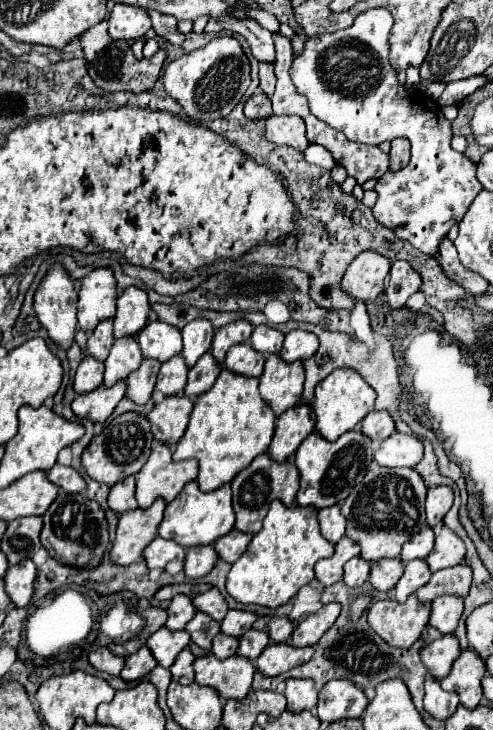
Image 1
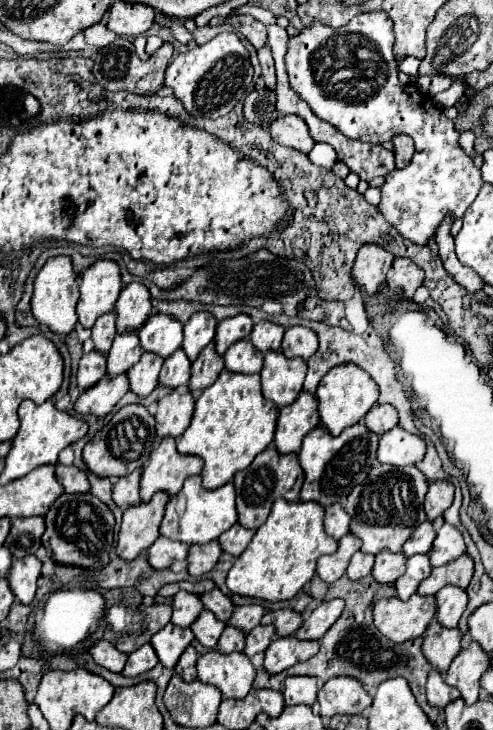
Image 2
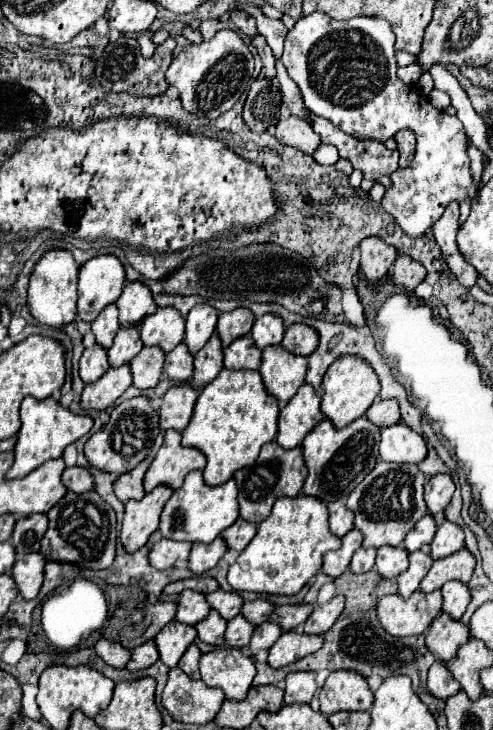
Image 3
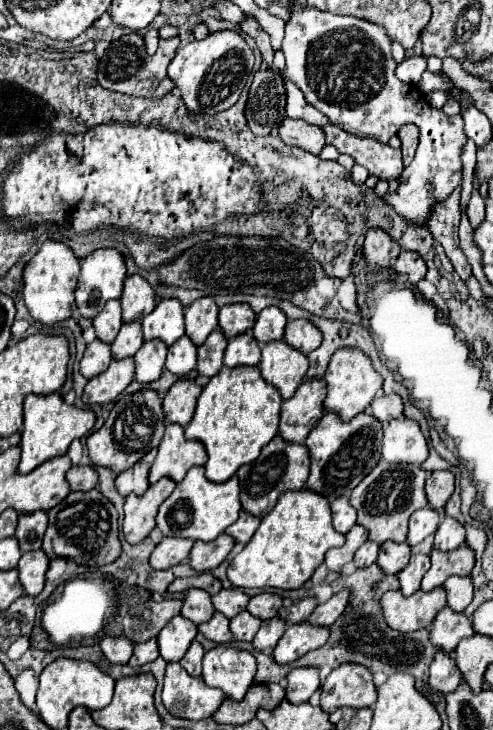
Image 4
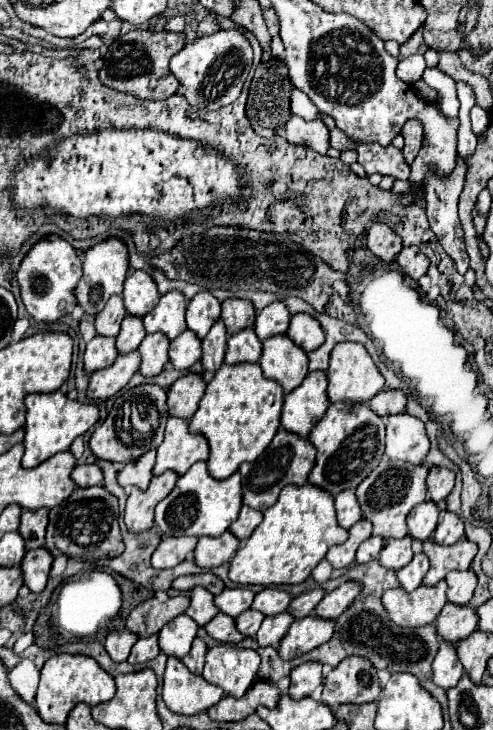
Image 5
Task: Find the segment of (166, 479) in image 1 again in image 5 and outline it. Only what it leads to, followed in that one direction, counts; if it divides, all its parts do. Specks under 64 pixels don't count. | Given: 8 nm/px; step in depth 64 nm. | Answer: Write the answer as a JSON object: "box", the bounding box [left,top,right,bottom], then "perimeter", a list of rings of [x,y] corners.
{"box":[154,418,208,476],"perimeter":[[[168,418],[164,442],[158,446],[154,474],[176,470],[180,476],[198,460],[208,460],[208,440],[188,430],[188,420]]]}

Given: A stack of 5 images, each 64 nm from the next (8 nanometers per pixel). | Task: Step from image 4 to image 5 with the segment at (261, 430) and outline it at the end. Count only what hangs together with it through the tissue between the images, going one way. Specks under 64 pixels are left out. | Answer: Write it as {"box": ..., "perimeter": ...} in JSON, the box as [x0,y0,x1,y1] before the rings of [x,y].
{"box":[190,362,282,480],"perimeter":[[[256,362],[222,364],[222,368],[216,370],[196,414],[190,418],[190,432],[204,434],[210,444],[208,472],[214,478],[222,480],[232,476],[242,462],[256,460],[268,448],[280,428],[282,402],[282,386],[264,378],[262,368]]]}

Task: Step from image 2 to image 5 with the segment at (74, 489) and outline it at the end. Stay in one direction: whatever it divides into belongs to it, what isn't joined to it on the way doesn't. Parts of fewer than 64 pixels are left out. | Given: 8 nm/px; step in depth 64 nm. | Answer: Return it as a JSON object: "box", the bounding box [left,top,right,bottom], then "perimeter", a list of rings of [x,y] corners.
{"box":[72,464,104,488],"perimeter":[[[82,464],[82,466],[74,468],[72,480],[82,488],[84,486],[96,486],[96,484],[104,482],[104,472],[98,464]]]}

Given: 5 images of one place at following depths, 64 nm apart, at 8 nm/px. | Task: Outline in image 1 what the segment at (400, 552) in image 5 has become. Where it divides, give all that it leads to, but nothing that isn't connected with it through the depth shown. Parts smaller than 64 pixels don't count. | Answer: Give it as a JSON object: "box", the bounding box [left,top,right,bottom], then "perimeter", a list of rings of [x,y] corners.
{"box":[370,558,404,592],"perimeter":[[[382,558],[382,560],[376,560],[372,564],[370,582],[376,590],[388,592],[390,588],[396,586],[402,572],[404,572],[404,564],[400,558]]]}

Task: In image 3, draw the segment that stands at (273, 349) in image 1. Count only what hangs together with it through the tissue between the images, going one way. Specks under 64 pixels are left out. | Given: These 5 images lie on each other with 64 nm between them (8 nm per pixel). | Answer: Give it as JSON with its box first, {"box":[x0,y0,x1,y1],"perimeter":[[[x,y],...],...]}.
{"box":[252,312,284,348],"perimeter":[[[268,312],[260,318],[256,318],[256,322],[252,326],[252,338],[258,348],[280,344],[282,336],[284,336],[284,322],[278,314]]]}

